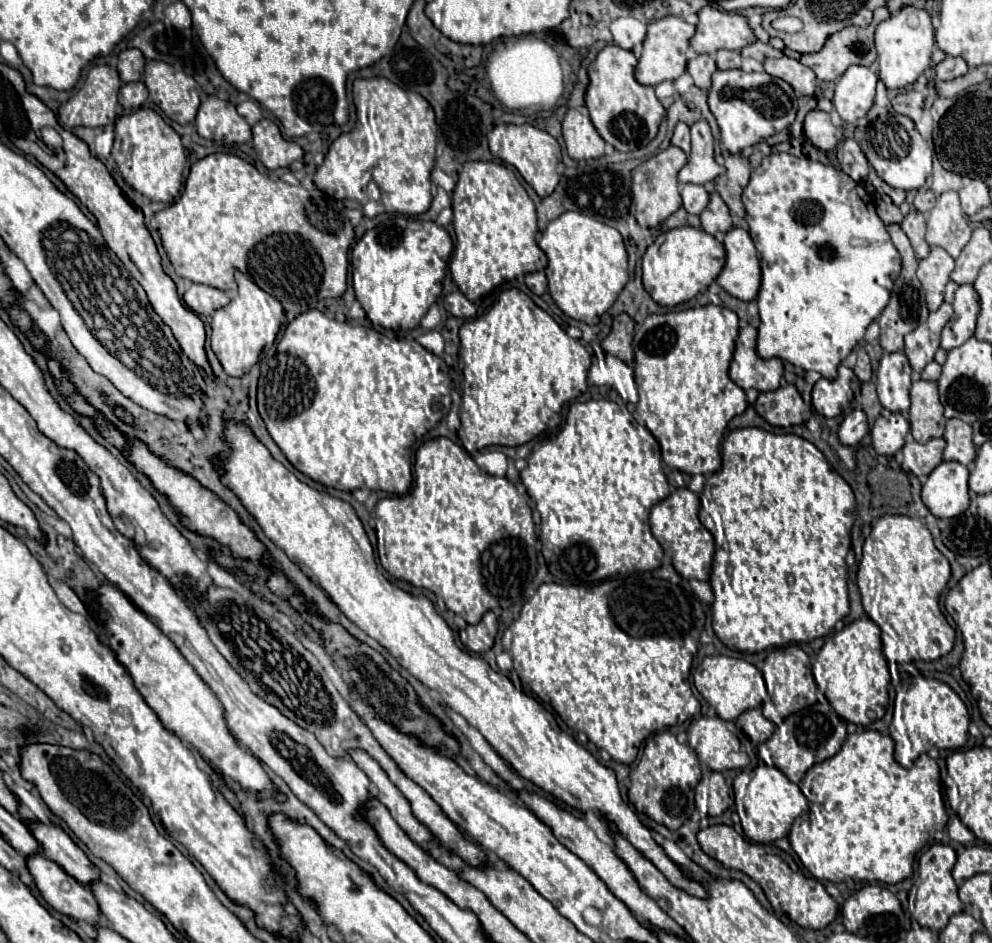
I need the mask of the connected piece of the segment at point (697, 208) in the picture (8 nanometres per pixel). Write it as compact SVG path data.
M691 183L683 185L681 197L683 197L683 207L693 215L701 215L701 211L709 203L709 191L703 185L691 185Z

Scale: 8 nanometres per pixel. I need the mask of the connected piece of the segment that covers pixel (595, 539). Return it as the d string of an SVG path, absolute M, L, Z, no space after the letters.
M607 399L571 403L565 427L559 433L555 433L551 439L541 441L539 445L535 445L535 449L527 457L527 467L521 471L521 481L527 487L527 493L529 493L531 501L535 503L535 507L537 507L537 511L541 515L541 535L539 535L541 553L543 553L543 557L547 561L547 567L549 567L551 575L555 575L559 581L573 583L573 585L595 585L595 583L603 581L605 577L611 577L611 575L617 575L617 573L653 571L653 569L657 569L661 565L663 549L657 543L657 539L651 535L651 529L649 529L649 511L651 511L651 507L655 503L663 501L669 495L669 483L667 483L665 473L661 469L661 449L659 449L657 439L651 435L651 431L647 431L645 425L637 423L629 411L621 411L617 403L607 401Z

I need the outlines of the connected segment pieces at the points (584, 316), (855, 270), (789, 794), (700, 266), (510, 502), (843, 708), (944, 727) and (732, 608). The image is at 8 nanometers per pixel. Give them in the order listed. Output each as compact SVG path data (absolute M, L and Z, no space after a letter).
M567 211L547 225L539 247L549 259L545 275L549 281L549 293L557 307L577 321L597 325L629 279L627 251L621 233L587 215Z
M773 153L773 155L767 155L757 169L751 171L751 179L749 179L749 183L747 183L745 191L743 191L743 205L745 205L745 213L747 213L745 219L749 223L749 235L751 235L755 247L759 251L761 271L763 271L761 289L759 289L759 297L757 297L759 315L761 315L757 353L763 359L779 357L779 359L789 361L791 365L801 367L805 371L817 371L825 379L835 379L839 363L863 339L869 323L875 321L879 317L879 313L887 307L889 295L891 295L891 287L889 285L893 285L895 279L901 273L901 255L895 249L895 245L891 243L887 227L883 225L883 221L879 219L879 215L875 211L875 203L871 201L869 193L865 191L865 187L861 183L855 183L841 169L835 169L831 165L823 165L823 163L817 163L817 161L809 161L805 157L795 157L795 155L789 155L789 153Z
M760 759L756 768L745 769L733 783L734 801L744 835L755 843L771 843L787 837L791 823L807 811L807 799L777 767L767 767Z
M677 227L661 233L643 255L643 285L659 305L673 307L705 291L725 265L725 247L713 235L695 227Z
M437 437L431 439L427 443L423 443L415 453L414 463L415 487L411 489L411 493L401 495L401 497L385 497L375 505L376 526L375 532L377 537L377 554L381 565L385 571L389 571L393 577L397 579L405 579L415 587L425 587L429 591L433 591L435 595L443 597L445 605L449 611L453 611L455 615L461 615L463 619L470 625L479 623L479 619L483 617L485 611L499 611L505 609L507 605L515 605L521 603L525 599L525 591L531 587L531 581L535 577L535 569L537 569L537 549L535 549L535 525L531 519L531 507L527 505L527 501L517 493L515 485L505 479L505 477L493 477L489 473L485 473L483 469L479 469L475 465L475 461L469 457L469 453L453 443L447 437Z
M861 617L853 621L851 625L847 625L843 631L829 637L815 657L812 673L819 690L829 699L837 715L845 719L847 723L871 725L873 721L883 717L885 707L889 703L889 693L887 693L889 691L889 667L881 651L881 629L869 617Z
M909 677L897 685L889 734L895 743L895 759L901 766L911 768L919 755L931 747L961 749L969 737L967 727L967 707L949 685L927 677Z
M745 427L731 431L721 447L721 469L715 471L706 481L700 494L701 508L699 519L703 526L713 535L715 541L715 559L711 573L711 587L715 593L713 601L713 631L715 635L729 647L737 651L757 653L769 647L781 647L789 643L809 643L817 637L825 637L839 619L849 613L849 597L847 597L847 563L845 557L851 549L851 525L855 521L855 495L845 479L831 469L825 455L807 439L797 437L793 433L775 435L759 427Z

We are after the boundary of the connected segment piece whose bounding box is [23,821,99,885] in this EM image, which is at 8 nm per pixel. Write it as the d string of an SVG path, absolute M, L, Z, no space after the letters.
M23 821L31 835L37 839L43 855L47 859L55 859L71 877L79 879L79 883L87 885L91 879L99 879L99 869L89 861L89 857L73 843L73 839L55 823L41 821Z

